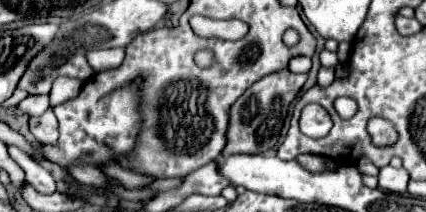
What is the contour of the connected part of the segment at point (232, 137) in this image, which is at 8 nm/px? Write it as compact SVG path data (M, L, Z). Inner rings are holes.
M281 69L279 73L271 73L259 79L243 97L239 97L229 109L229 129L227 129L227 145L223 149L223 157L233 153L265 153L267 149L277 145L279 131L287 117L291 101L297 97L299 89L307 81L307 73L291 73L289 69Z

